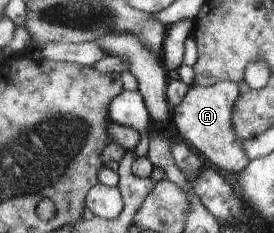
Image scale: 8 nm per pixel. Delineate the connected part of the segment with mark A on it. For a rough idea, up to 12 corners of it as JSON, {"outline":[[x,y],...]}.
{"outline":[[192,85],[172,114],[204,161],[240,174],[250,160],[234,130],[241,88]]}

